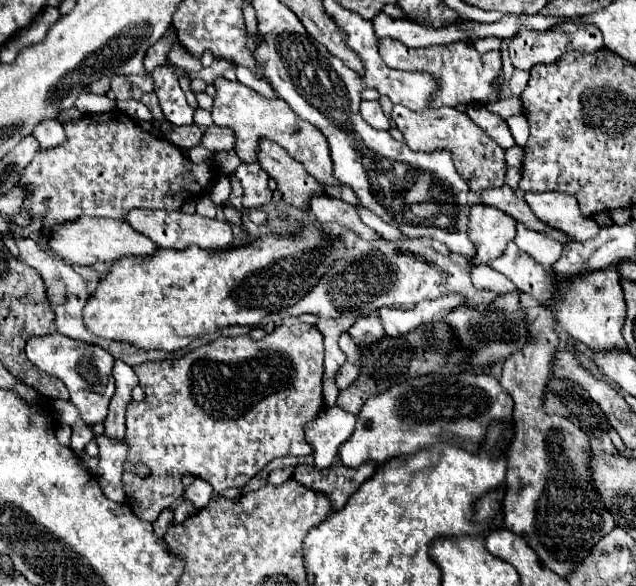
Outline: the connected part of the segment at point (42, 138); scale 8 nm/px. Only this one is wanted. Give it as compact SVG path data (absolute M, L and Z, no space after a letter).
M47 120L39 122L39 126L33 130L33 136L39 140L41 148L53 148L65 140L65 130L59 120Z

